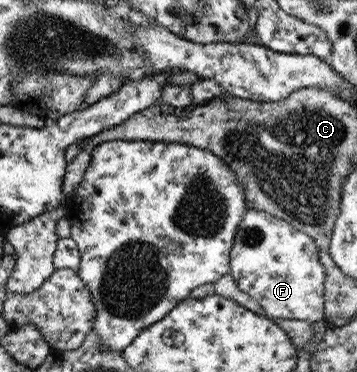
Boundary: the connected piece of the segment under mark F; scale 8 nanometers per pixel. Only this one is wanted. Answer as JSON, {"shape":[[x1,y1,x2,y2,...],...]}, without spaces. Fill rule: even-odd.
{"shape":[[248,208,238,226,229,257,229,273,238,288,256,300,266,318,296,319,310,323,325,320,324,281,326,268,320,262,319,248,302,230,264,211]]}

